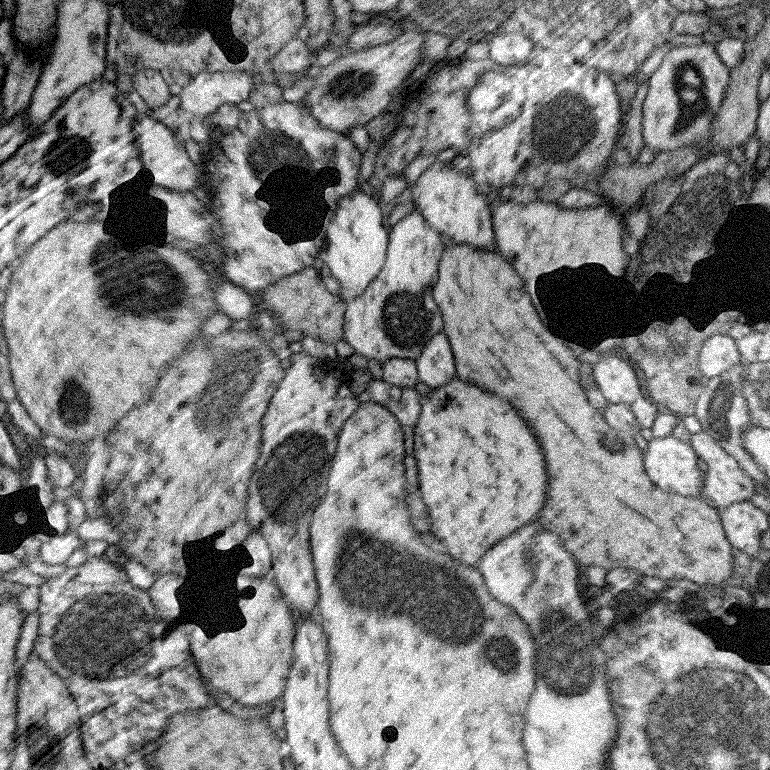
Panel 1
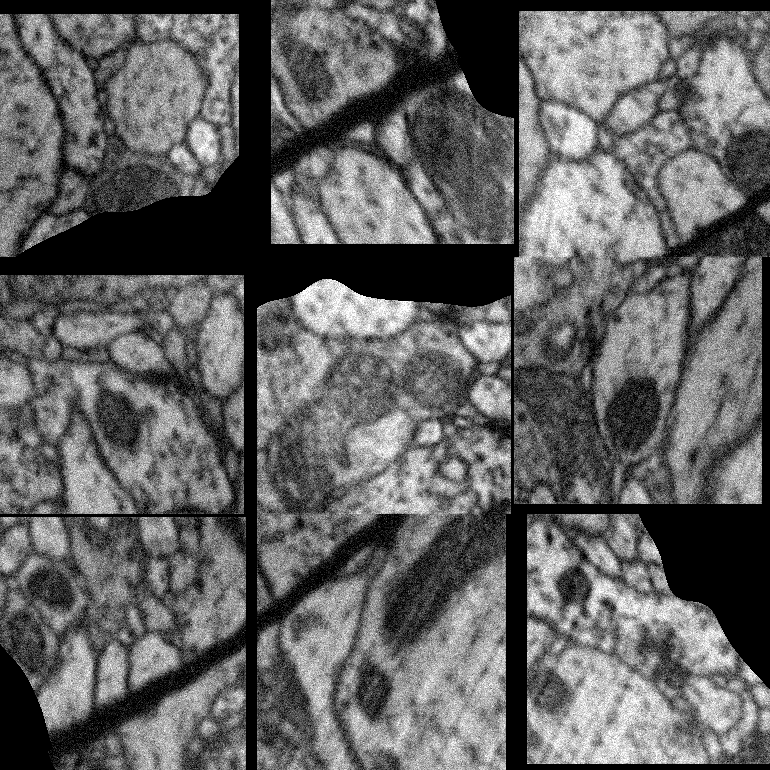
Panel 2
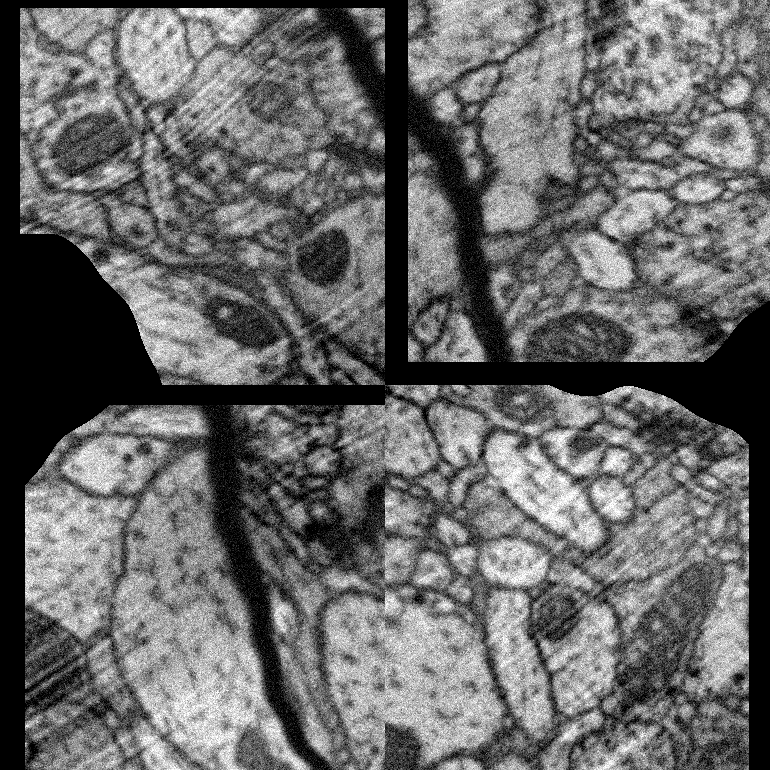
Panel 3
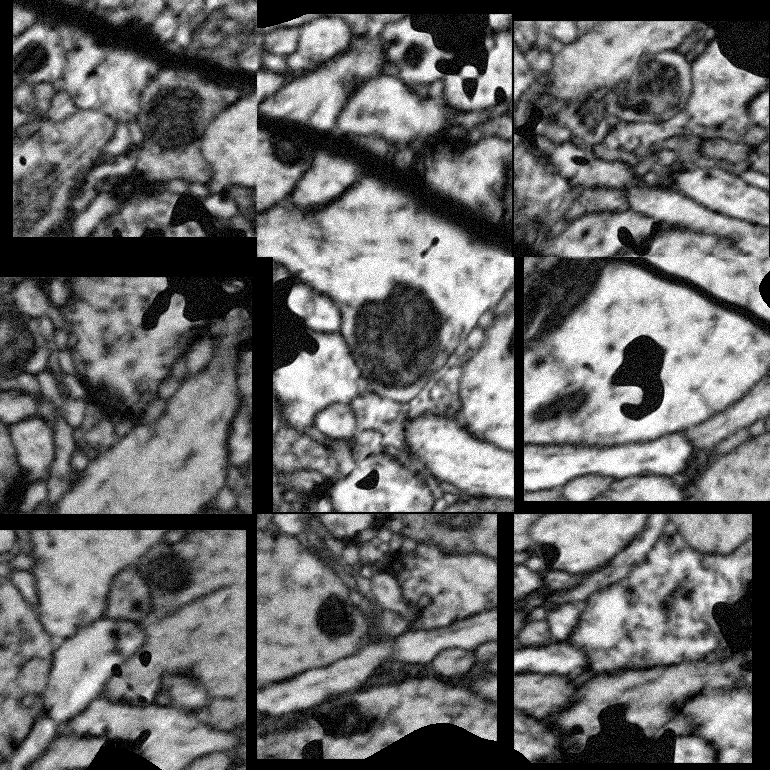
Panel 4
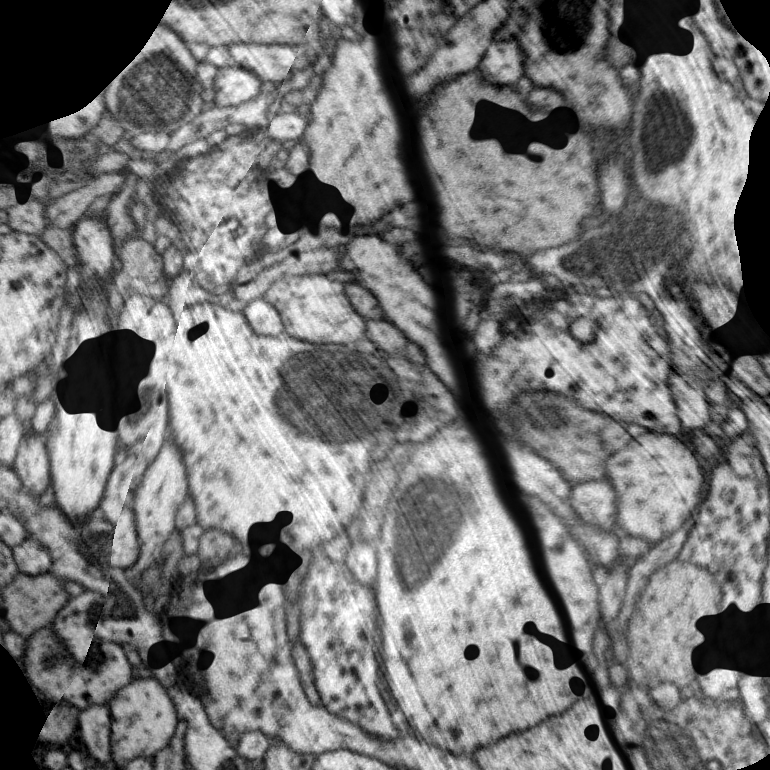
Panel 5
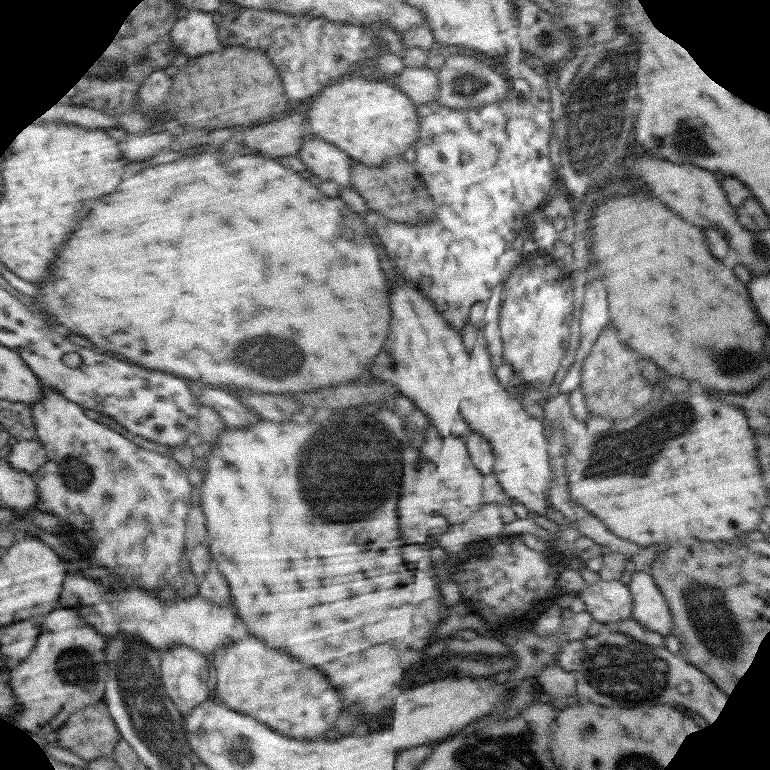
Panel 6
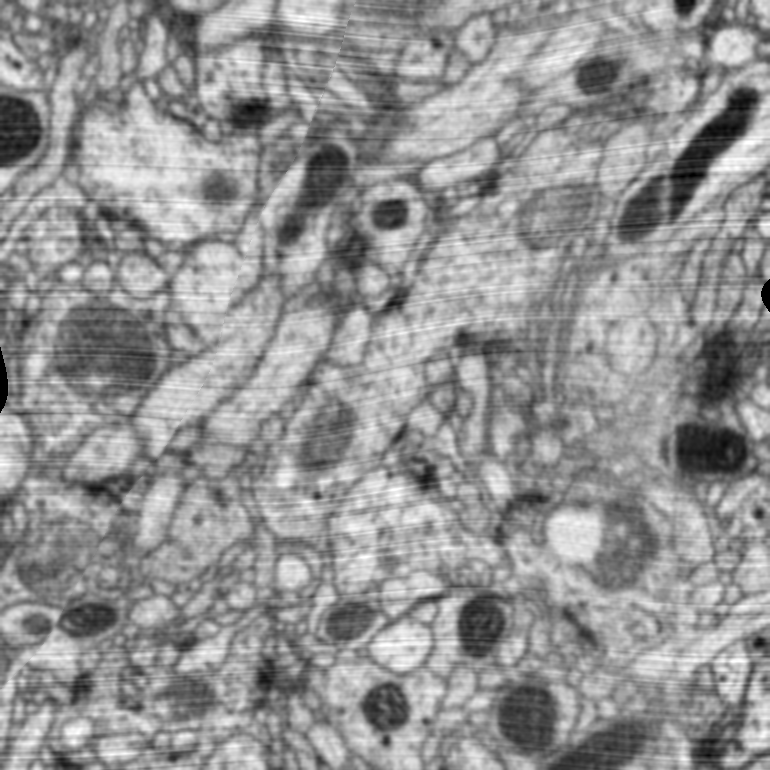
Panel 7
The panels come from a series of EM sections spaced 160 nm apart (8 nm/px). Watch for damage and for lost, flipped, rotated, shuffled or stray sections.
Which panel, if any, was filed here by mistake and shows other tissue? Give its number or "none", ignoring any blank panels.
7

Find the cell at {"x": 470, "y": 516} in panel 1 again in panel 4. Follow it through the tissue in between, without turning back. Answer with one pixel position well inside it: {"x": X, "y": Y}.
{"x": 415, "y": 262}

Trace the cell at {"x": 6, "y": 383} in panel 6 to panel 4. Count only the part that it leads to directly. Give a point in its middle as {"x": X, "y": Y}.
{"x": 728, "y": 194}

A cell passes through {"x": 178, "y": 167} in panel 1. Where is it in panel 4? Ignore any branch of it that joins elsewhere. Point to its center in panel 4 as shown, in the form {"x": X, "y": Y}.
{"x": 81, "y": 663}

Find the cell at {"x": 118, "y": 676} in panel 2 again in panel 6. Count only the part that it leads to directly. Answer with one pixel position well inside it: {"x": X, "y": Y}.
{"x": 69, "y": 666}

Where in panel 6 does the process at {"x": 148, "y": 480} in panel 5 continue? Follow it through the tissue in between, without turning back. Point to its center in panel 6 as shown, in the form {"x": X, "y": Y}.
{"x": 196, "y": 621}

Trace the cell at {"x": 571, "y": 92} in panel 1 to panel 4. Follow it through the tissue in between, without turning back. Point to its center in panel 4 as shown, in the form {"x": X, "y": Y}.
{"x": 138, "y": 299}

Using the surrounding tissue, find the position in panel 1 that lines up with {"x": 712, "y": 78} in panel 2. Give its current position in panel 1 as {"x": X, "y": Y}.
{"x": 315, "y": 369}

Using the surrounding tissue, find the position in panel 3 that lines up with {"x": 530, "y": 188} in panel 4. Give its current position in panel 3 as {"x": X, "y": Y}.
{"x": 355, "y": 491}

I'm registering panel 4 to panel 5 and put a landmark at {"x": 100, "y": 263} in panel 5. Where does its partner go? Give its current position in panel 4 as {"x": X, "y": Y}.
{"x": 149, "y": 136}

